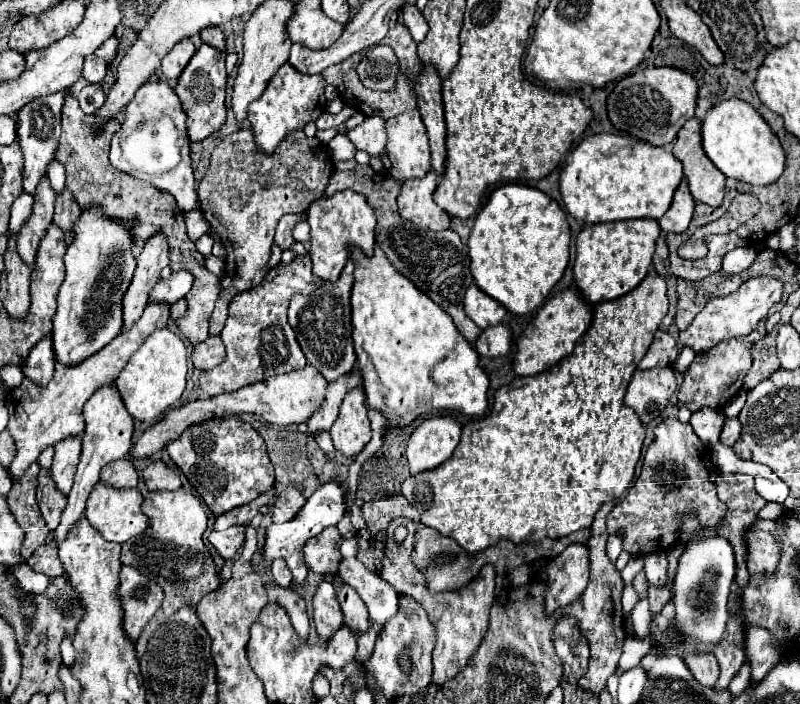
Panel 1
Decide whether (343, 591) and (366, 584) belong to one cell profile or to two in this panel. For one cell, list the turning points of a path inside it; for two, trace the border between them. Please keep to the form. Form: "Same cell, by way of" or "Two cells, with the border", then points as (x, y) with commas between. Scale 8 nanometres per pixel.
Two cells, with the border (345, 583), (356, 590), (358, 596), (364, 601), (368, 609), (368, 629), (363, 635), (357, 637)

